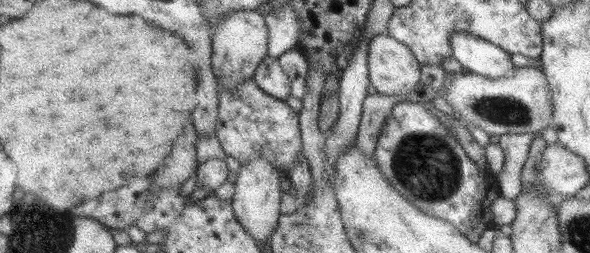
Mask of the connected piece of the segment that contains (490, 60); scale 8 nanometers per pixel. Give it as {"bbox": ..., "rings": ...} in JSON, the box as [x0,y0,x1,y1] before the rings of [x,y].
{"bbox":[450,32,516,80],"rings":[[[452,32],[450,49],[452,49],[451,55],[465,68],[466,72],[490,78],[490,80],[510,76],[516,67],[510,61],[511,54],[474,34]]]}

